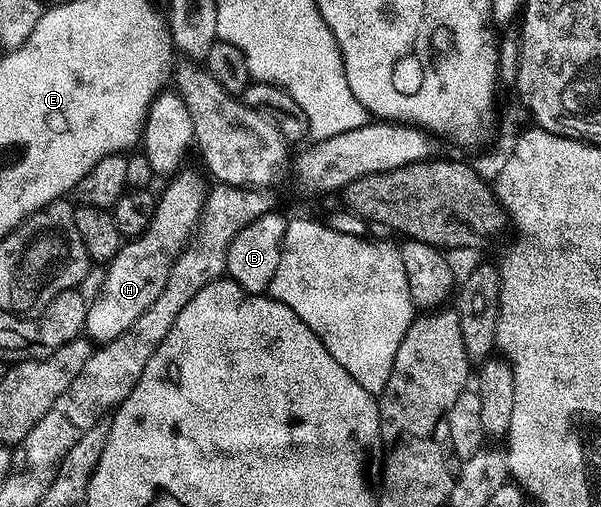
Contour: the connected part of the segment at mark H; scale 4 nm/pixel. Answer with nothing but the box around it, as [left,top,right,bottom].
[85,168,209,342]

